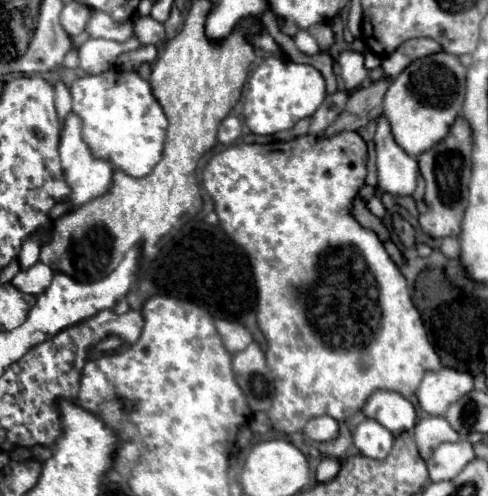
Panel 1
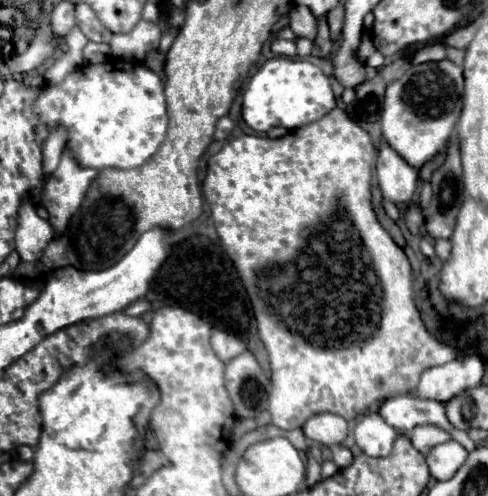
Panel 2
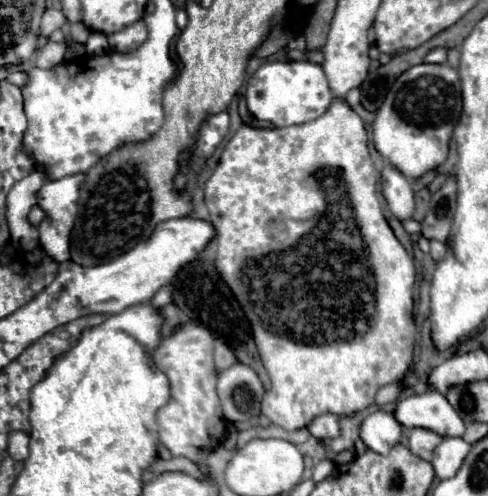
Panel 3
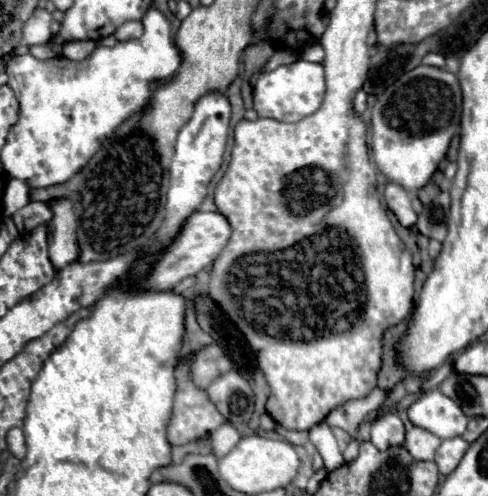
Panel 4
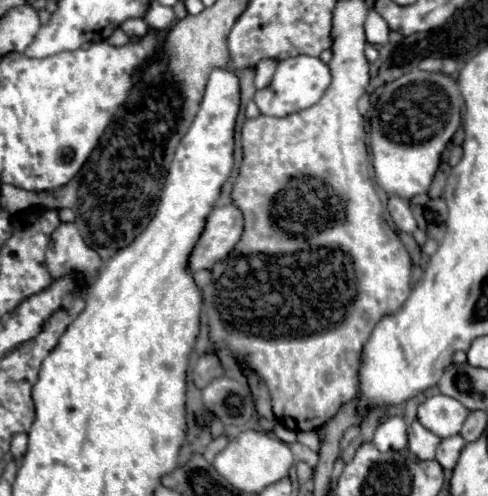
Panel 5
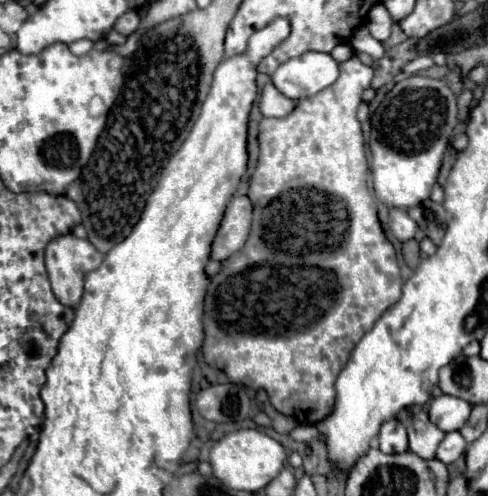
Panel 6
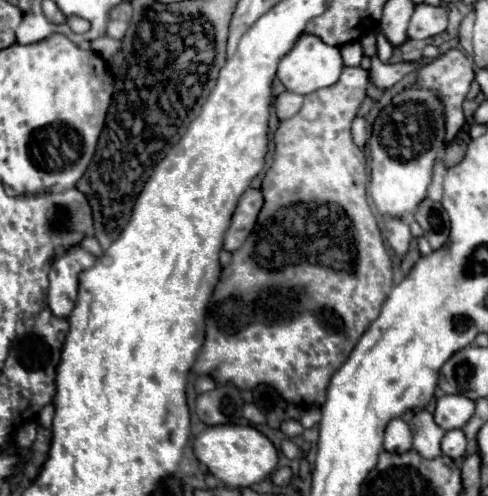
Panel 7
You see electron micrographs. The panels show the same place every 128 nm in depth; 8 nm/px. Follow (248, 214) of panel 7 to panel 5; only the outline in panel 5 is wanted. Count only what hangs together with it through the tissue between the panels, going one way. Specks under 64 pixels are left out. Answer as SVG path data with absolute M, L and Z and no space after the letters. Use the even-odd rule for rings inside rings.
M232 204L214 208L204 224L204 230L188 258L190 272L210 270L214 262L224 260L242 236L242 216Z

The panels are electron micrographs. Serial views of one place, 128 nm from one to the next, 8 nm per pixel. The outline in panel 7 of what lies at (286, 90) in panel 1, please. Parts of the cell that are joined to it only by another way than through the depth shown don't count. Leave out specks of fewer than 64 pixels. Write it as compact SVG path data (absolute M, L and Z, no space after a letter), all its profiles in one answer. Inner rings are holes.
M302 36L296 46L280 60L278 64L278 80L290 90L290 92L296 92L296 94L310 94L314 90L320 90L320 88L326 88L326 86L332 86L340 74L342 74L342 56L340 56L340 50L338 48L332 48L328 44L324 44L320 38L316 36Z

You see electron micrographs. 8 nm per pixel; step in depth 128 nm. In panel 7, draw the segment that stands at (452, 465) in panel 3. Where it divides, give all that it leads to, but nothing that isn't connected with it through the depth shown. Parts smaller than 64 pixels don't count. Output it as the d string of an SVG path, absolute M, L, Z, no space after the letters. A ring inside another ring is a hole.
M462 430L446 432L444 440L442 440L442 454L452 460L458 460L464 456L464 452L466 452L466 438L464 438Z

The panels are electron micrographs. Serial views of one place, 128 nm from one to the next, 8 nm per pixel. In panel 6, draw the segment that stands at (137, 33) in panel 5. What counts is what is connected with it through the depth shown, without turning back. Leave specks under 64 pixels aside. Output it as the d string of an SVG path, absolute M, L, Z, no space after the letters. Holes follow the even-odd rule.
M126 12L124 16L120 16L120 20L116 20L114 30L118 30L124 36L128 36L128 34L132 34L138 28L138 24L140 24L138 12Z

